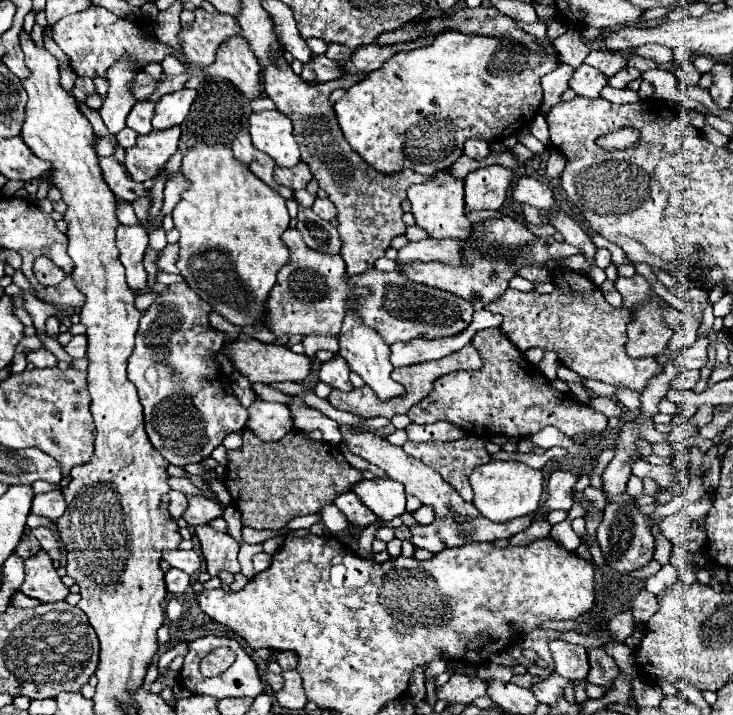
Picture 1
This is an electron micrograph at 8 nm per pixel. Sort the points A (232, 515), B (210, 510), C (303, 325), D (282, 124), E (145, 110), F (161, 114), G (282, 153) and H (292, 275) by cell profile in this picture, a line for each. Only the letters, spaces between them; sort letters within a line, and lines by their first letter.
A
B
C H
D G
E
F

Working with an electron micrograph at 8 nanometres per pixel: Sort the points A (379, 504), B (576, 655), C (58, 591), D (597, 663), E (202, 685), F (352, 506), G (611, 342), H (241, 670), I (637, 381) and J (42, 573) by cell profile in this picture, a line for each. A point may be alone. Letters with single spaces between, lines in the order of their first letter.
A
B
C J
D
E H
F
G I

